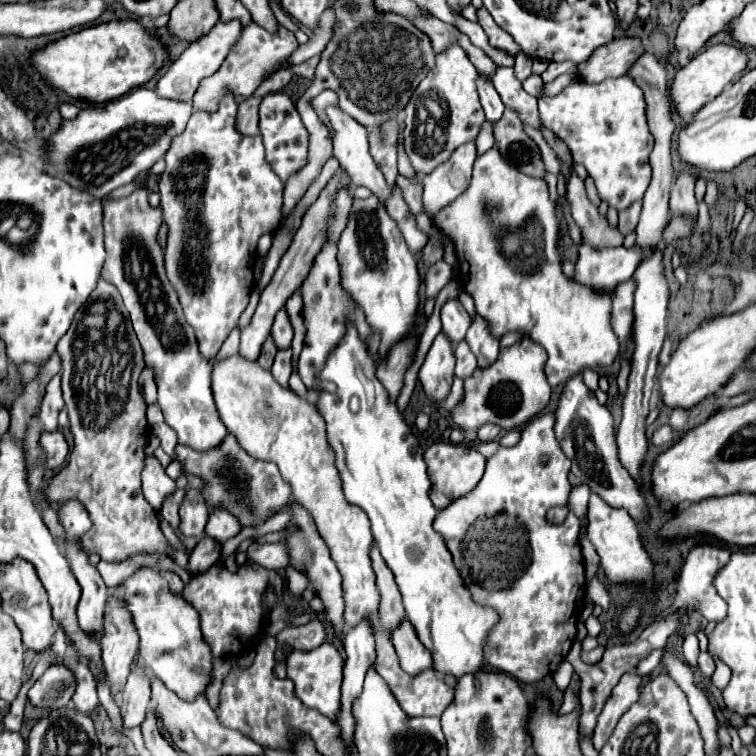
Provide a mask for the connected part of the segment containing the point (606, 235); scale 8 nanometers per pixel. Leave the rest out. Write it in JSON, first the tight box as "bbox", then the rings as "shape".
{"bbox":[566,170,624,248],"shape":[[[570,170],[570,176],[566,180],[566,200],[570,204],[574,222],[582,230],[586,244],[590,244],[592,248],[608,248],[622,244],[624,236],[616,228],[610,228],[606,218],[598,214],[598,208],[586,196],[584,182],[574,170]]]}

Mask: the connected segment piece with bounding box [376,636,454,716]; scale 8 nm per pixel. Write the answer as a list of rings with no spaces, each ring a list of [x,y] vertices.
[[[376,638],[376,670],[380,672],[380,676],[386,680],[386,684],[392,688],[392,694],[396,696],[400,708],[408,714],[408,716],[442,716],[442,712],[446,710],[446,706],[452,702],[454,698],[454,688],[448,688],[442,678],[438,678],[438,674],[434,674],[434,670],[426,670],[418,676],[410,676],[406,674],[396,658],[394,646],[392,646],[392,638]]]

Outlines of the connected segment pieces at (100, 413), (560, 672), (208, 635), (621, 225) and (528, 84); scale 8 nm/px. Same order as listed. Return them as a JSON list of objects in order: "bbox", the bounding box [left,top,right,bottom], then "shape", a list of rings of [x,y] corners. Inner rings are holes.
[{"bbox":[44,280,168,562],"shape":[[[98,280],[96,290],[90,294],[86,304],[76,312],[70,330],[58,342],[58,354],[62,356],[62,392],[66,410],[70,416],[70,430],[74,434],[74,450],[68,458],[68,466],[64,466],[44,490],[48,500],[64,502],[64,500],[80,500],[90,518],[92,528],[82,538],[82,548],[92,554],[100,554],[106,562],[122,562],[136,554],[166,554],[168,540],[160,530],[160,520],[152,506],[142,496],[142,468],[146,458],[146,438],[148,438],[148,422],[146,422],[146,402],[138,390],[138,376],[146,368],[144,352],[140,350],[140,342],[132,330],[132,322],[128,318],[128,310],[124,310],[122,298],[118,290],[106,282]]]},{"bbox":[554,660,574,690],"shape":[[[564,660],[564,664],[560,664],[560,668],[554,672],[554,682],[560,690],[566,690],[568,684],[570,684],[570,678],[574,674],[574,668]]]},{"bbox":[184,564,284,658],"shape":[[[214,564],[200,576],[194,576],[190,584],[184,588],[184,598],[198,610],[200,628],[204,640],[212,646],[214,658],[224,658],[230,654],[242,654],[252,646],[252,640],[260,636],[266,624],[266,610],[262,608],[262,596],[266,588],[274,586],[276,594],[284,596],[284,580],[274,570],[266,570],[262,566],[250,564],[240,568],[236,574],[228,572]]]},{"bbox":[618,202,642,236],"shape":[[[634,202],[628,210],[622,210],[620,212],[620,220],[618,220],[618,230],[626,236],[630,234],[636,224],[638,224],[638,218],[640,218],[640,208],[642,208],[642,202]]]},{"bbox":[524,72,542,96],"shape":[[[534,72],[524,80],[524,90],[526,90],[528,94],[532,94],[532,96],[538,96],[540,86],[542,86],[542,78],[540,78],[538,74],[534,74]]]}]

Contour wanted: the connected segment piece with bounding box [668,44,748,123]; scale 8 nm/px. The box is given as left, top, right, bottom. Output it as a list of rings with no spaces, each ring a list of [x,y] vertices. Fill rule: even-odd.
[[[716,44],[716,46],[710,46],[708,50],[692,56],[690,62],[676,72],[676,76],[668,88],[668,96],[670,96],[670,102],[674,104],[676,114],[685,123],[691,122],[700,106],[710,102],[712,98],[716,98],[726,88],[726,84],[738,80],[738,76],[746,68],[746,62],[748,62],[746,50],[740,46],[730,46],[730,44]]]

